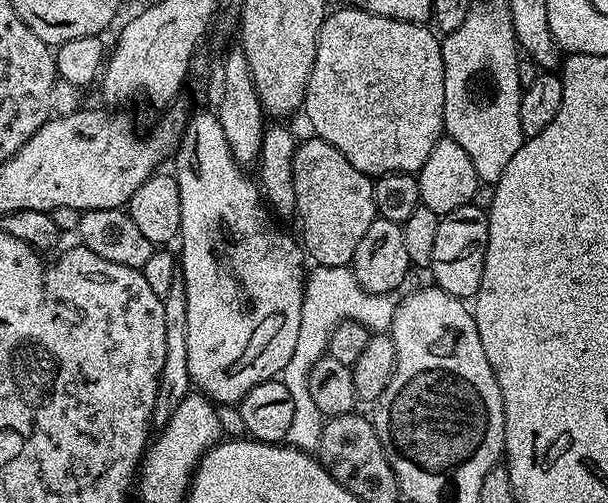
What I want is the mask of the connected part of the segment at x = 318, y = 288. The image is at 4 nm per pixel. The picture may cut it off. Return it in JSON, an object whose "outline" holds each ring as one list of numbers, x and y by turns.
{"outline":[[315,264,306,274,306,286,302,296,300,311,300,335,296,335,296,351,292,351,292,359,282,368,280,380,288,387,288,395,292,395,292,424,288,426,285,444,313,454,320,443,324,418,320,407,312,399,312,391,308,387,308,379,312,367,317,361,327,356,330,337,342,321,358,321,370,331,389,330,398,301,389,293,369,293,356,283,356,275,350,265,332,267]]}

